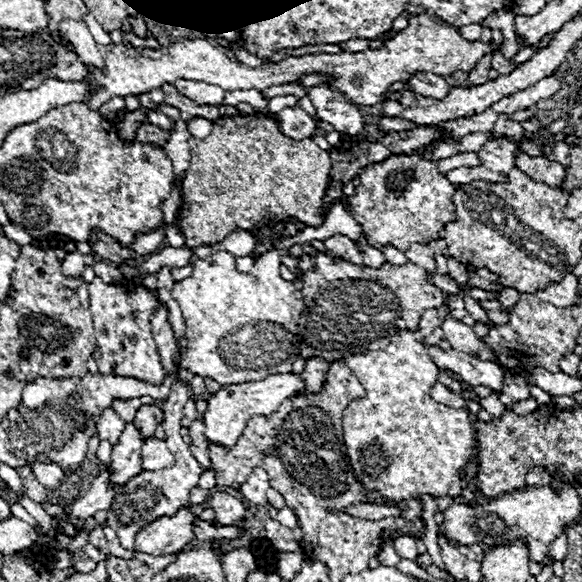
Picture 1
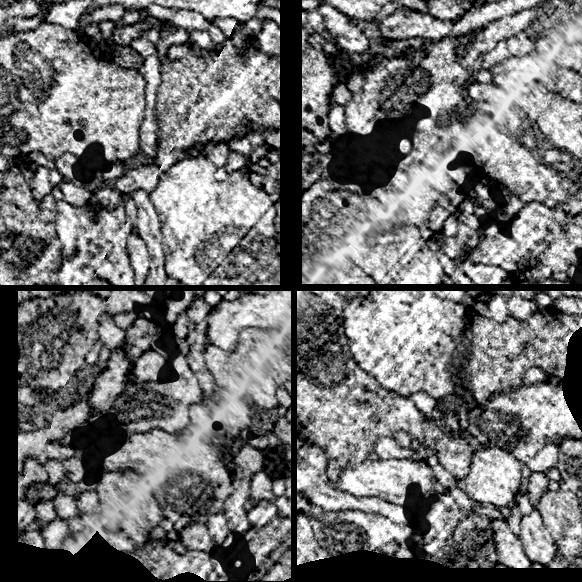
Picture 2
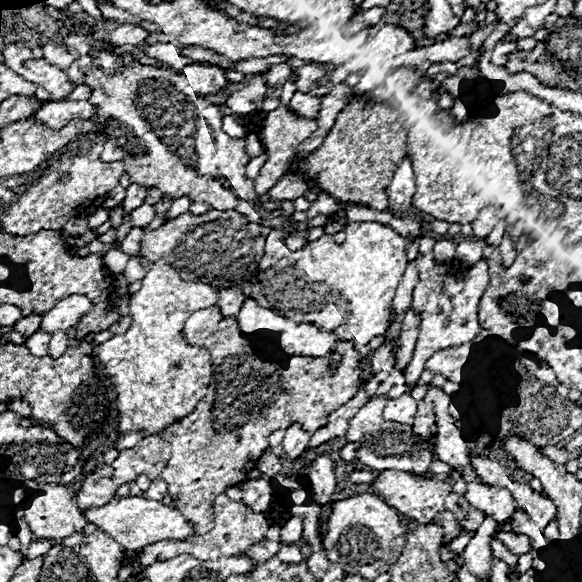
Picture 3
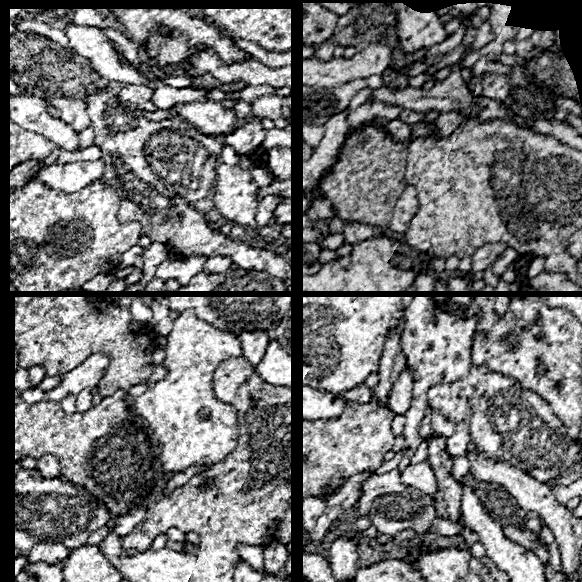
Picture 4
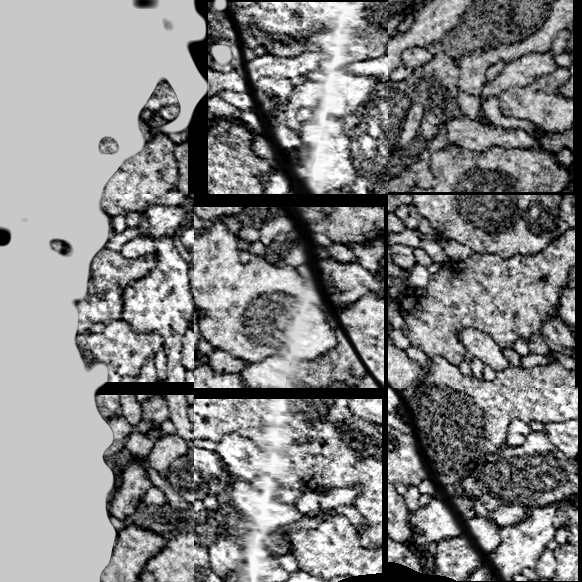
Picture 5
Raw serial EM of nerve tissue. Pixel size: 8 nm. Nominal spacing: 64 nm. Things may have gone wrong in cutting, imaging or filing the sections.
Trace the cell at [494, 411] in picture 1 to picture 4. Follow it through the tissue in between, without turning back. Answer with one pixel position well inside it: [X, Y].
[83, 401]

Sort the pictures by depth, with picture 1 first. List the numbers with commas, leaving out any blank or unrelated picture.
1, 2, 3, 4, 5

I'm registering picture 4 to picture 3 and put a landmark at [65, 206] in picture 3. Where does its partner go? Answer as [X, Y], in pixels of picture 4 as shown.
[86, 263]

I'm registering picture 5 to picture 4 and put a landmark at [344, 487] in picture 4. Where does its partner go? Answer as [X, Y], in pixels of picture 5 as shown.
[225, 459]

